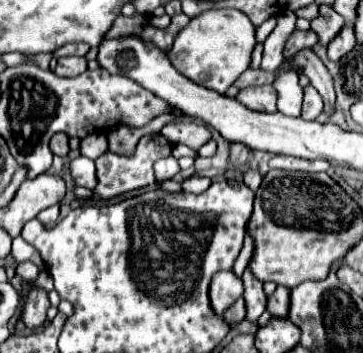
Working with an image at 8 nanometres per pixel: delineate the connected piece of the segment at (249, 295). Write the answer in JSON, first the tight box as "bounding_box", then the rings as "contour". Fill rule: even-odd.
{"bounding_box":[242,270,266,322],"contour":[[[248,270],[242,276],[244,282],[244,300],[246,300],[246,310],[248,310],[248,320],[256,322],[260,318],[260,314],[266,310],[266,294],[262,290],[262,282],[256,280]]]}

